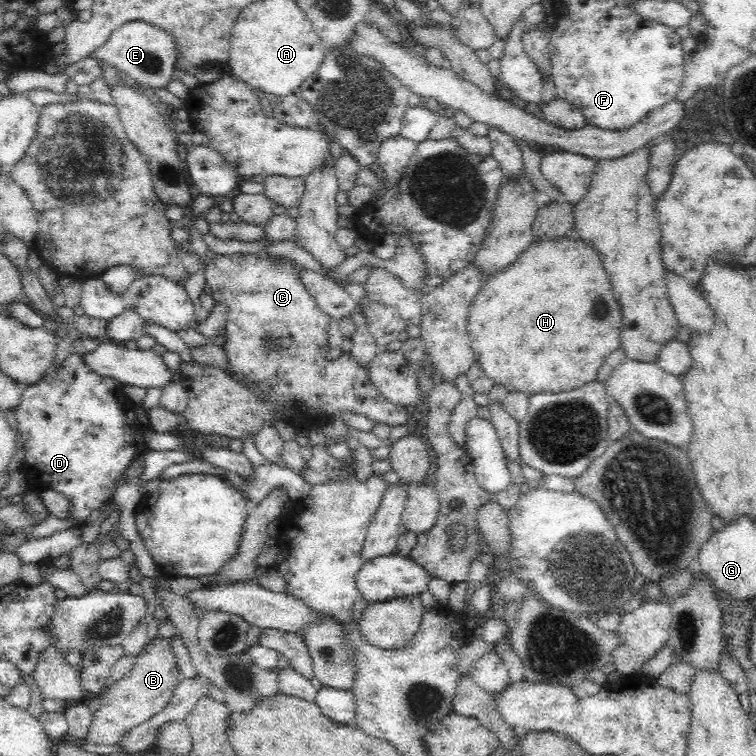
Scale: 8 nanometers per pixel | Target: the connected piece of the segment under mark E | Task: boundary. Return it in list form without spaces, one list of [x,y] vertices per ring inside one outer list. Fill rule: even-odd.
[[[143,20],[120,25],[109,35],[106,42],[93,52],[93,56],[115,66],[130,82],[152,88],[166,88],[179,70],[173,37],[163,28]]]

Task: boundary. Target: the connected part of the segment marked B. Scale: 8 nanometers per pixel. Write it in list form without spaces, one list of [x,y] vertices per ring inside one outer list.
[[[171,638],[149,640],[135,657],[130,674],[123,679],[110,682],[101,698],[100,707],[86,733],[88,744],[112,746],[122,740],[128,730],[140,726],[155,714],[162,712],[180,682],[179,668],[170,644]]]

